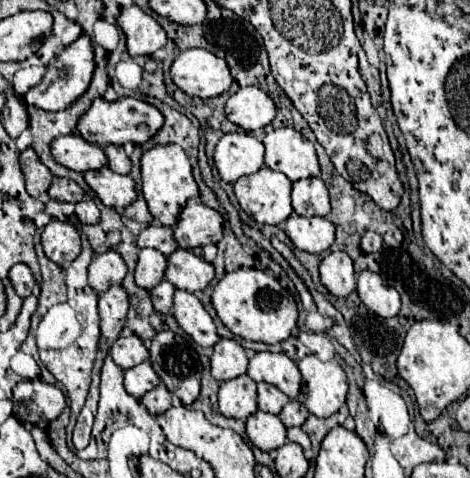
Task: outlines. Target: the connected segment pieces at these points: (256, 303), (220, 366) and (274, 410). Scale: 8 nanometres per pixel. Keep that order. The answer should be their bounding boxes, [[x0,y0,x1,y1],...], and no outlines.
[[211,268,297,344],[211,340,247,382],[257,382,289,414]]

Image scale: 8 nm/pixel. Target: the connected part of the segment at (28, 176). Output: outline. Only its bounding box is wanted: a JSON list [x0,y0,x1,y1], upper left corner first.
[19,148,53,198]

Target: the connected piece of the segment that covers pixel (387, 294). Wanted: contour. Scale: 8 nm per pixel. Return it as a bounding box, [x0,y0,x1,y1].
[357,270,401,318]

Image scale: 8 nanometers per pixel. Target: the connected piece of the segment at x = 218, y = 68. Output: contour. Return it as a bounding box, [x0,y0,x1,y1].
[171,48,233,98]

